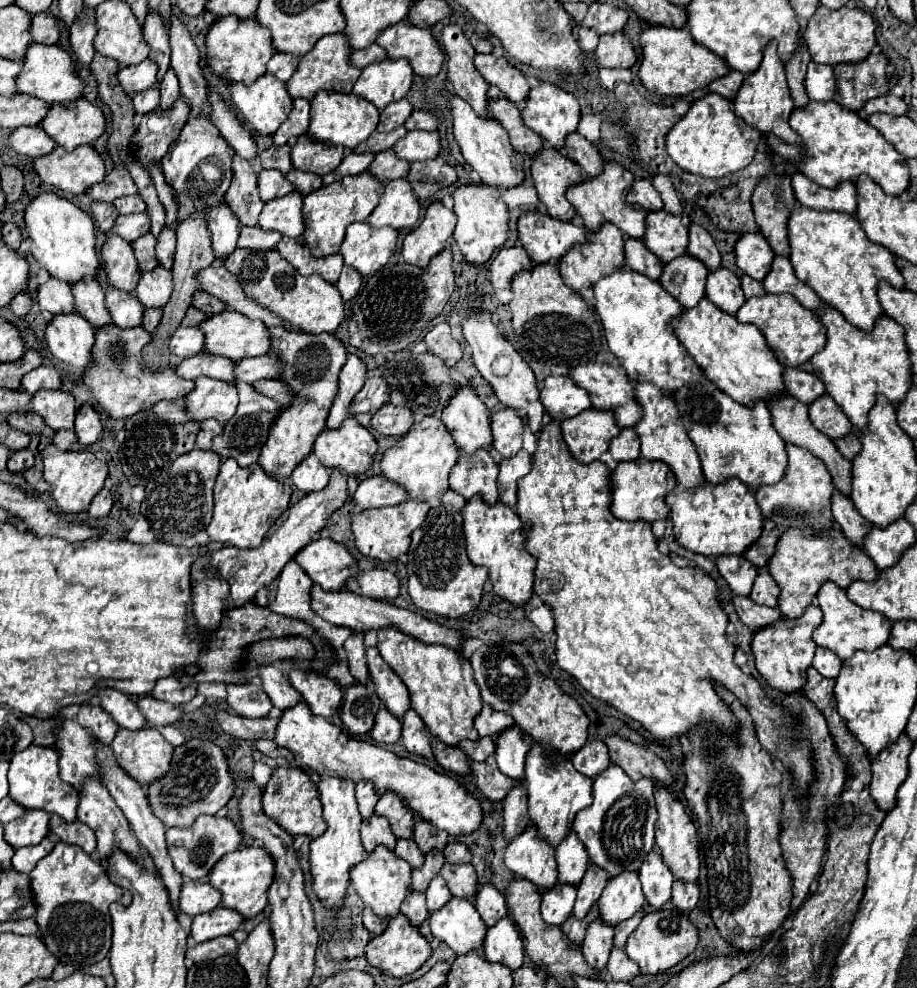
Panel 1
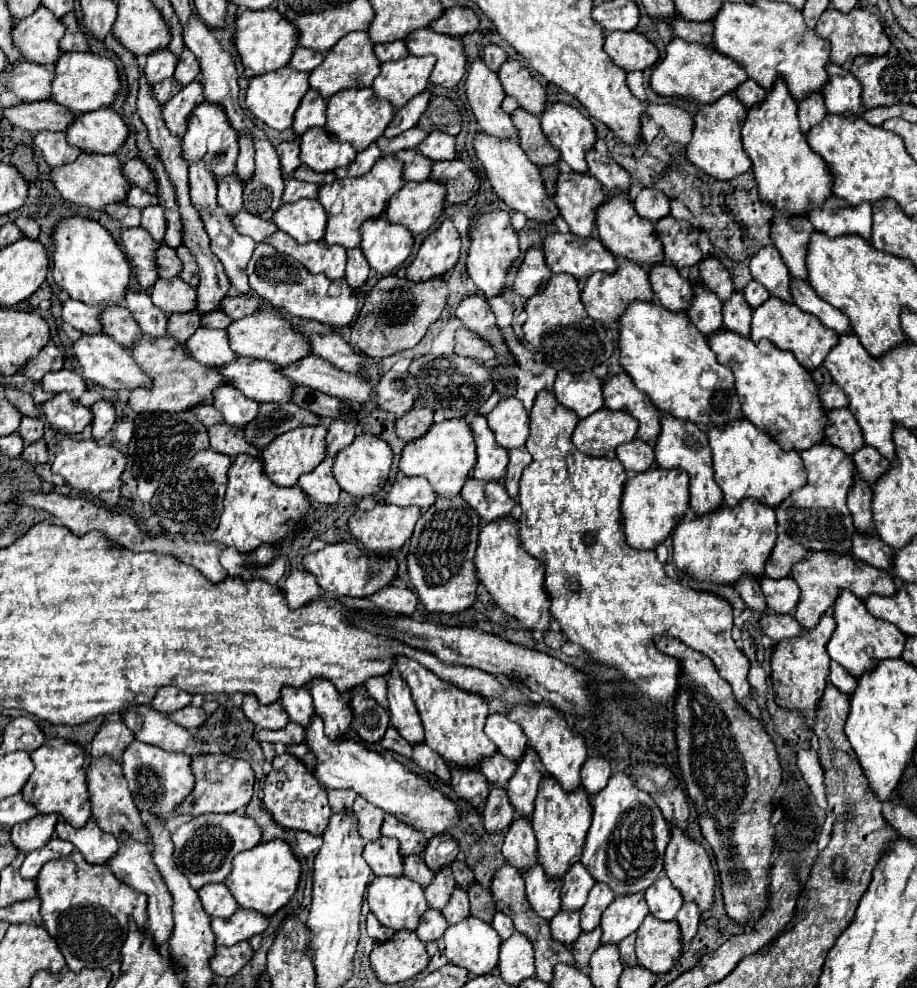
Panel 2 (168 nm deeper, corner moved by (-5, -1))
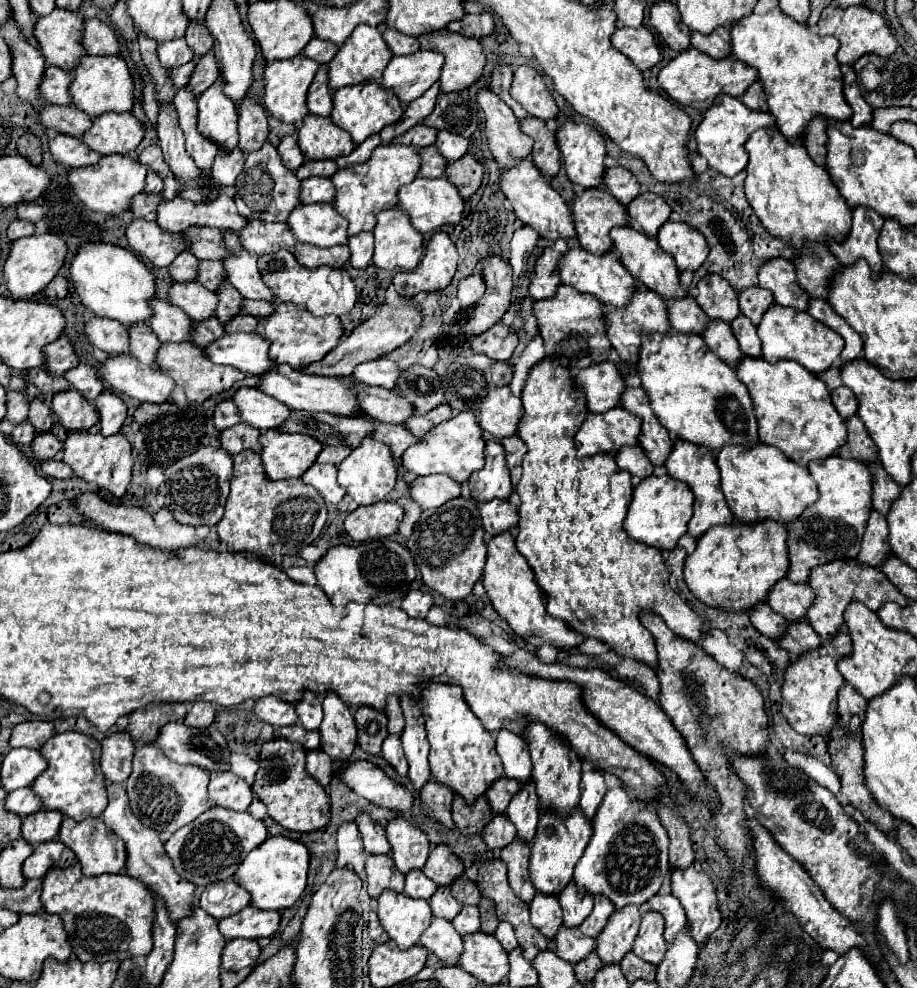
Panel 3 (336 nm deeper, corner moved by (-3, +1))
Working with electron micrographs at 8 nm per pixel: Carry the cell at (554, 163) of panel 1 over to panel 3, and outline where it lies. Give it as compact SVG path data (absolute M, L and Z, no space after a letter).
M586 188L582 194L574 194L570 210L572 210L572 218L574 218L578 240L580 240L582 248L592 252L592 254L608 252L612 248L612 240L608 236L610 228L626 224L624 206L612 194L608 194L606 188Z

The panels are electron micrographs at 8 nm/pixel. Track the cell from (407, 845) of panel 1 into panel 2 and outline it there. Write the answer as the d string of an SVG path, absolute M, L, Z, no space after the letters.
M418 856L418 858L404 860L404 876L418 882L422 888L426 888L432 882L434 872L430 872L430 868L422 862L422 856Z

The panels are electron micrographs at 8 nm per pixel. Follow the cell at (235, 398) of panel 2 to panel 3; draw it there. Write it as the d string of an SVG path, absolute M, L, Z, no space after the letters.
M238 388L232 396L232 402L240 412L240 420L262 432L280 426L290 414L282 402L266 396L258 388Z

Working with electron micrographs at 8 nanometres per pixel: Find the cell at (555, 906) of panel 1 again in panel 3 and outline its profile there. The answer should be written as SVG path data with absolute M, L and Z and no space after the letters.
M560 926L560 930L554 936L554 948L556 948L556 954L560 958L576 964L590 950L596 948L596 940L584 936L578 928L564 928L564 926Z

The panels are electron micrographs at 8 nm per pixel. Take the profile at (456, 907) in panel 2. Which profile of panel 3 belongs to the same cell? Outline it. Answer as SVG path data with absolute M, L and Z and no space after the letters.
M462 906L462 910L458 912L458 916L452 920L452 924L458 930L458 934L462 934L462 936L480 930L478 908L476 906Z

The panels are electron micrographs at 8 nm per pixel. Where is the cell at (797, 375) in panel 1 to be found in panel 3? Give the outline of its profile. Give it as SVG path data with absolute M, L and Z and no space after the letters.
M840 386L840 388L832 390L832 402L834 402L834 408L838 410L838 414L842 418L854 416L856 410L858 410L858 400L856 400L854 392L846 386Z

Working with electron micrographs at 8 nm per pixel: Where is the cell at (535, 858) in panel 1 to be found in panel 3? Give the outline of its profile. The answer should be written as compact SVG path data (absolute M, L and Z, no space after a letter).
M536 892L530 904L530 920L546 938L554 938L554 934L562 926L562 908L558 898Z

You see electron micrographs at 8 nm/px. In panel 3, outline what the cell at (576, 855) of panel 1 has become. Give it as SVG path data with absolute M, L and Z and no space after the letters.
M568 884L564 892L558 896L560 906L564 910L564 926L580 926L584 918L592 912L592 896L576 892L576 884Z

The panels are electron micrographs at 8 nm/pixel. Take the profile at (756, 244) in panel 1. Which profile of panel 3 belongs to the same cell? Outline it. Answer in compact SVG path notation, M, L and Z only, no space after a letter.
M786 258L768 260L760 266L758 284L774 294L774 302L780 306L792 306L806 310L808 294L800 288L794 272L794 264Z

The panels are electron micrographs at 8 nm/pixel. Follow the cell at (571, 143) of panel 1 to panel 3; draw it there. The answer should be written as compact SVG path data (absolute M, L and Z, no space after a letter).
M616 166L616 168L606 168L604 172L604 184L608 188L608 192L620 202L620 204L630 204L638 194L640 194L640 184L636 180L636 176L622 168L622 166Z

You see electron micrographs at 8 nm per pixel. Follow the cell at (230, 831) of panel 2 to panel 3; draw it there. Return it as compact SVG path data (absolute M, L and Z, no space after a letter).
M220 806L210 808L208 812L200 814L192 824L176 830L170 840L164 844L166 854L174 862L174 870L188 882L196 886L206 886L218 880L232 878L238 864L244 856L262 844L268 838L266 826L262 820L252 818L248 812L234 812Z

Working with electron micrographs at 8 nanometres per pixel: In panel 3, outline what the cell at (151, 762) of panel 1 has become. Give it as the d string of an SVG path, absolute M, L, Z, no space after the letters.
M144 744L134 752L132 774L126 780L126 792L130 798L132 812L144 826L158 832L176 832L178 828L190 824L194 818L214 806L214 802L208 800L206 792L208 780L208 772L204 772L202 768L196 768L192 764L176 764L168 760L156 744Z

